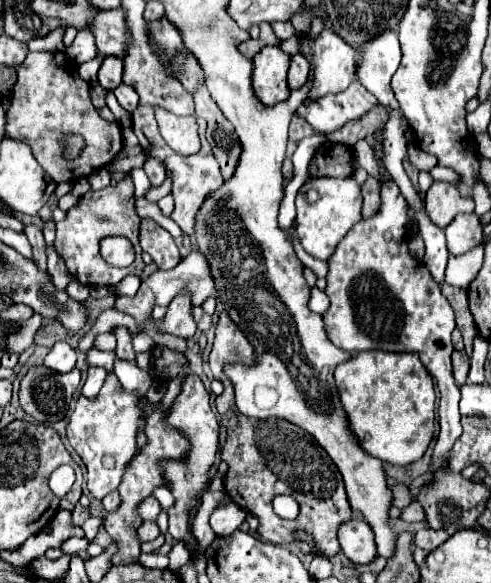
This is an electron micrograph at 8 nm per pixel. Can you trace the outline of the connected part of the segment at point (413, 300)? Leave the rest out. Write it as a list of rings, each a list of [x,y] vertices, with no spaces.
[[[368,138],[356,142],[356,154],[360,160],[360,166],[380,182],[380,208],[372,218],[362,218],[346,236],[344,240],[336,246],[336,252],[328,260],[328,274],[326,274],[326,294],[330,298],[330,308],[328,312],[322,314],[324,326],[328,332],[328,338],[332,344],[346,352],[362,352],[362,350],[392,350],[392,352],[418,352],[422,364],[430,372],[430,376],[436,380],[440,386],[440,406],[438,406],[438,416],[440,416],[440,434],[434,446],[430,470],[436,472],[444,468],[448,462],[448,452],[452,450],[452,444],[458,440],[462,426],[460,426],[460,412],[458,412],[458,400],[460,400],[460,390],[452,378],[452,364],[450,364],[450,354],[452,354],[452,342],[450,334],[456,328],[454,326],[454,312],[448,300],[440,292],[440,284],[430,276],[428,268],[416,260],[410,250],[408,250],[408,204],[400,192],[400,188],[392,182],[382,178],[380,174],[380,162],[374,152],[374,144],[370,144]]]

